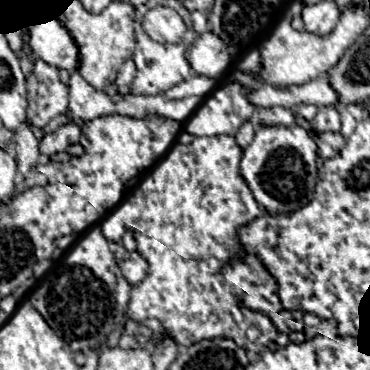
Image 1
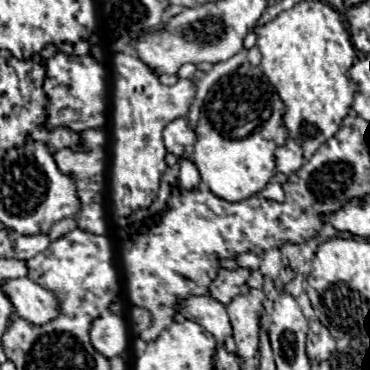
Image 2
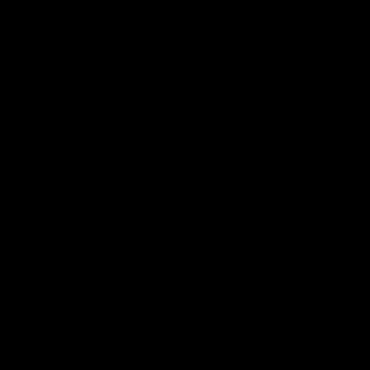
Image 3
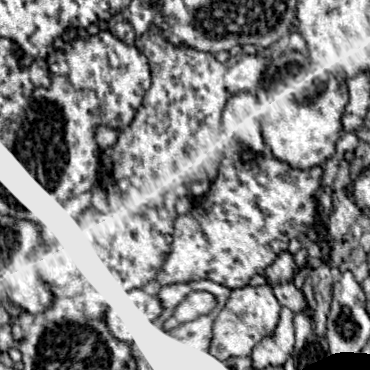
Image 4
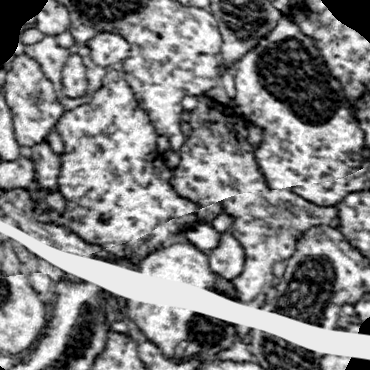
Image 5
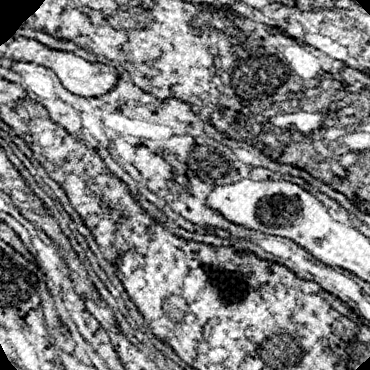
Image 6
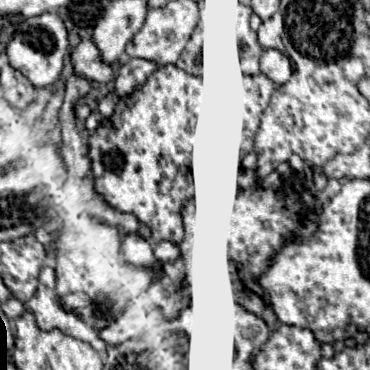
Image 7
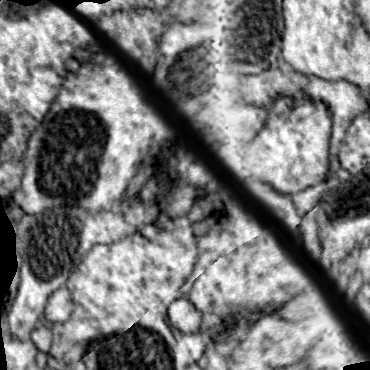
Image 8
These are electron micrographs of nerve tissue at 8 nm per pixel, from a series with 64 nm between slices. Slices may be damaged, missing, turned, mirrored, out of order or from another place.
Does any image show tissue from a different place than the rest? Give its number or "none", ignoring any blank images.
6

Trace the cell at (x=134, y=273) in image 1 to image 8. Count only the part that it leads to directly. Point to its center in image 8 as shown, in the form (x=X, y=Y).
(x=246, y=121)

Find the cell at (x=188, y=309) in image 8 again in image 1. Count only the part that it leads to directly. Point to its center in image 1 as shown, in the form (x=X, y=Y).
(x=208, y=55)

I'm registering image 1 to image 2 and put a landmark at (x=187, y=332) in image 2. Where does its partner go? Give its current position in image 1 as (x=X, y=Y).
(x=100, y=75)

